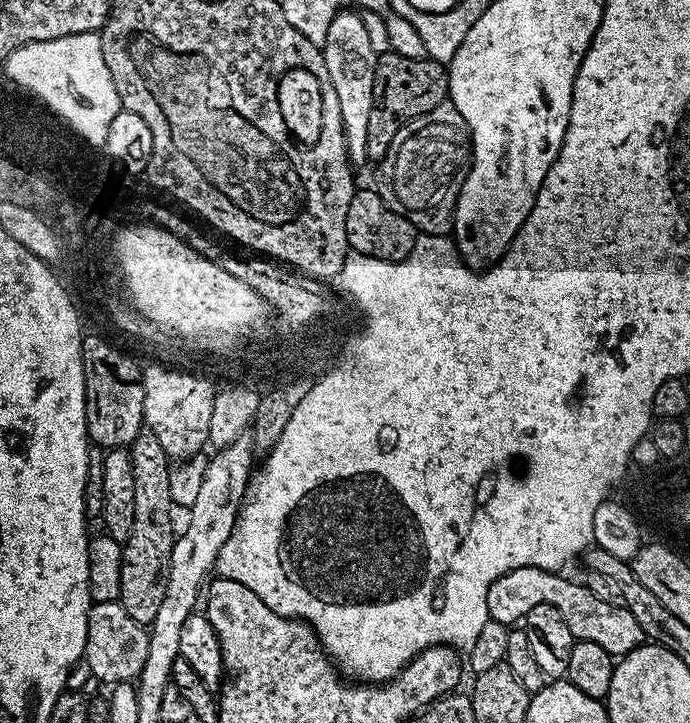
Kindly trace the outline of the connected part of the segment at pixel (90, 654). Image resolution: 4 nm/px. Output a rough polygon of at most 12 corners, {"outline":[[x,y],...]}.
{"outline":[[117,601],[88,610],[87,671],[101,685],[135,681],[148,628]]}

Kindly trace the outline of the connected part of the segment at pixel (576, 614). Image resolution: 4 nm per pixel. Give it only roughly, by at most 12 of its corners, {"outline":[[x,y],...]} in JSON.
{"outline":[[541,568],[487,591],[489,619],[512,626],[549,604],[573,641],[622,658],[645,643],[634,614]]}

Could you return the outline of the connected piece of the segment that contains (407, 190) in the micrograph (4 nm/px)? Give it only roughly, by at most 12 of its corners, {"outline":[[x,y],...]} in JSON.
{"outline":[[395,134],[374,187],[417,233],[448,236],[472,138]]}

